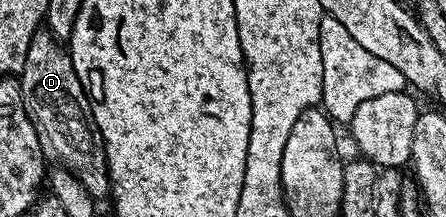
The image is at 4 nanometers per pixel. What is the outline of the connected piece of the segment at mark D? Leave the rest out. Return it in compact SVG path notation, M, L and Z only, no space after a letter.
M41 28L27 48L27 60L19 75L21 99L27 116L41 141L41 149L50 159L66 166L81 181L94 200L108 199L111 194L109 165L105 141L93 119L91 103L75 72L68 49Z

